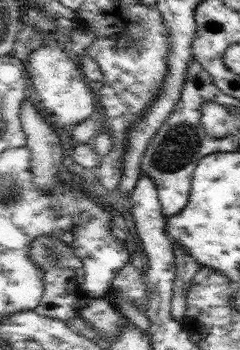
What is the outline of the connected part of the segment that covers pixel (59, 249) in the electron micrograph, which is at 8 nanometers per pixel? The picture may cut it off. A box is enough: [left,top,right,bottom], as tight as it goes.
[30,235,94,322]

